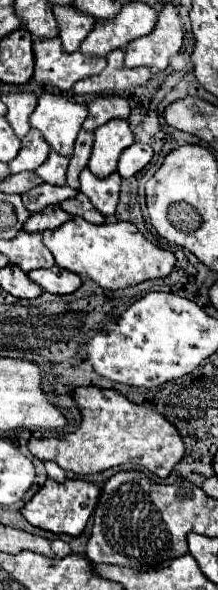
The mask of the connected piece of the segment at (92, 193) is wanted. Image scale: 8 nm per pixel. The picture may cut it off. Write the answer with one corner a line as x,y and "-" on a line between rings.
84,169
80,173
80,191
92,201
92,205
102,213
102,215
112,215
118,205
118,193
120,193
120,175
112,173
104,179
96,177
90,173
90,169

